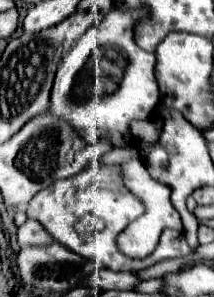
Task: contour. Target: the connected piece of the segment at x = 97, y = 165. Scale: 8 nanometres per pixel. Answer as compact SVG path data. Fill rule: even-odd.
M93 160L91 166L87 166L83 172L71 176L71 178L63 178L63 180L55 180L51 186L39 190L31 202L25 208L27 216L41 222L45 226L45 230L63 246L67 246L69 250L81 254L83 258L95 260L99 264L103 264L109 270L129 270L129 272L137 272L143 268L149 268L161 260L167 258L177 258L177 256L187 256L191 254L191 248L185 240L183 232L171 230L171 228L163 228L161 232L161 240L157 250L145 258L145 260L131 260L127 256L123 256L117 248L115 248L115 236L133 220L137 220L143 214L143 202L139 202L139 198L135 198L135 194L131 194L127 190L127 186L123 184L123 176L121 176L121 166L119 164L105 164L101 160ZM87 218L91 222L87 222L83 232L77 232L75 222Z

